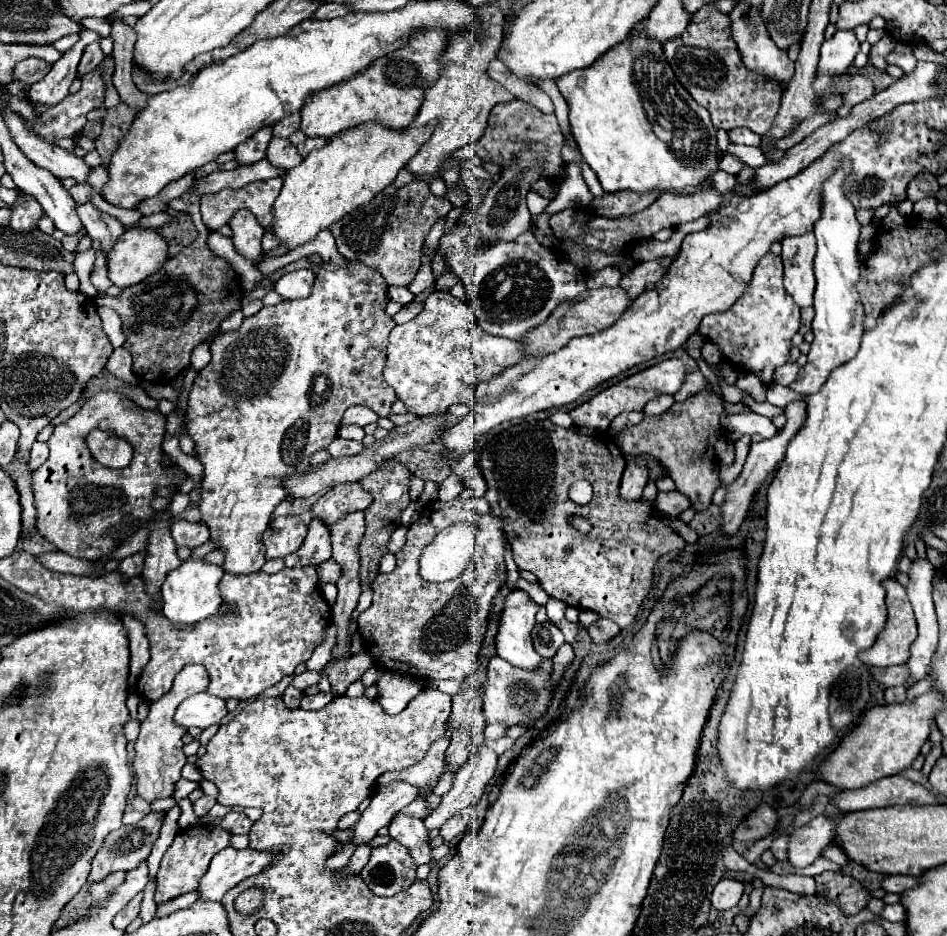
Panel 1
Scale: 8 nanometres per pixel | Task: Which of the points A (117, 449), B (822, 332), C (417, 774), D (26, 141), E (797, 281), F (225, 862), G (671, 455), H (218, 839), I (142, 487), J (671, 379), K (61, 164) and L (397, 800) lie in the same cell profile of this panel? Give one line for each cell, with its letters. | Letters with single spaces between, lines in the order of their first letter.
A
B
C
D K
E
F
G
H
I
J
L

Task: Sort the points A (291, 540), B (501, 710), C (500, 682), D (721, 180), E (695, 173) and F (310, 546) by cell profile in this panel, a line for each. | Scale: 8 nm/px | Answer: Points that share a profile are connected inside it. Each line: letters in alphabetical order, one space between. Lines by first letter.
A
B C
D
E
F

